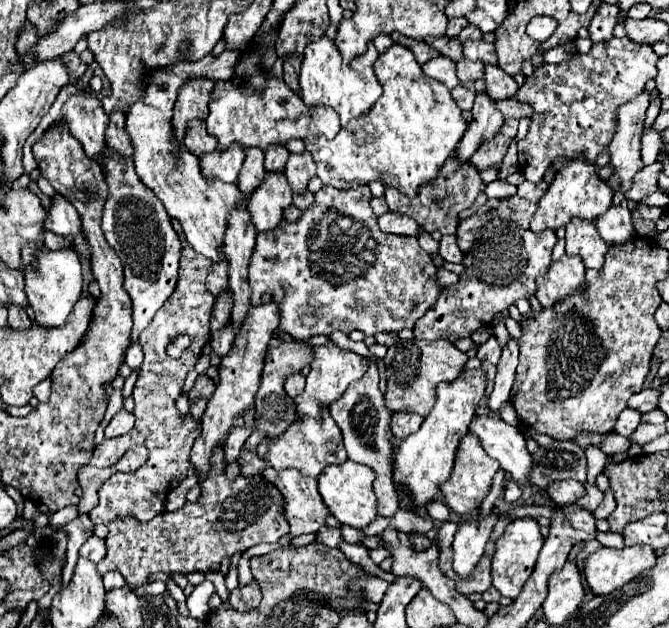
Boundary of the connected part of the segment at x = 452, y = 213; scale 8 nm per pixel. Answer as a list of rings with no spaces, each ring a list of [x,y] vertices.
[[[452,154],[452,158],[448,158],[448,162],[444,164],[444,170],[440,170],[440,178],[436,178],[436,182],[428,182],[428,186],[420,186],[420,194],[416,194],[416,198],[404,198],[404,194],[400,194],[398,190],[392,190],[392,186],[386,186],[384,198],[392,212],[414,218],[420,226],[424,226],[426,232],[438,230],[442,234],[456,234],[456,226],[460,222],[458,212],[470,208],[476,196],[484,192],[484,188],[486,184],[482,182],[478,170],[472,164],[456,166],[456,154]]]

